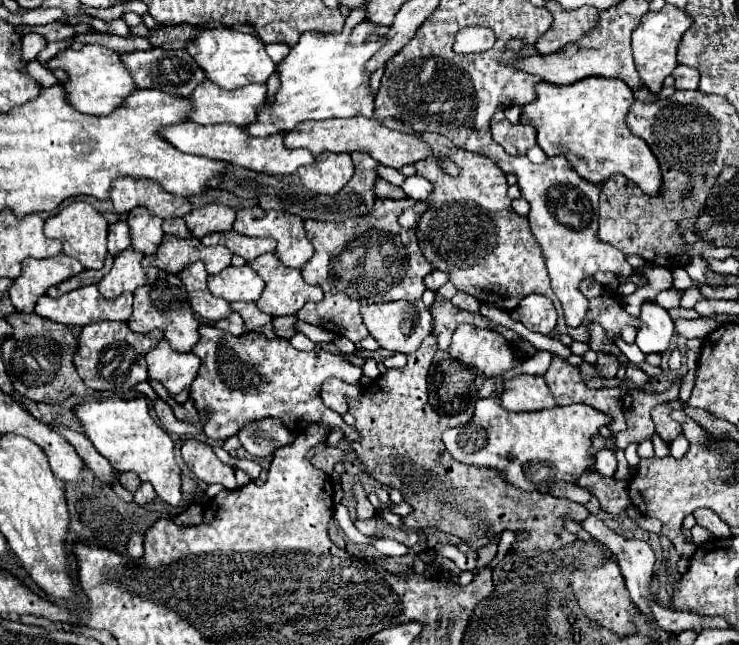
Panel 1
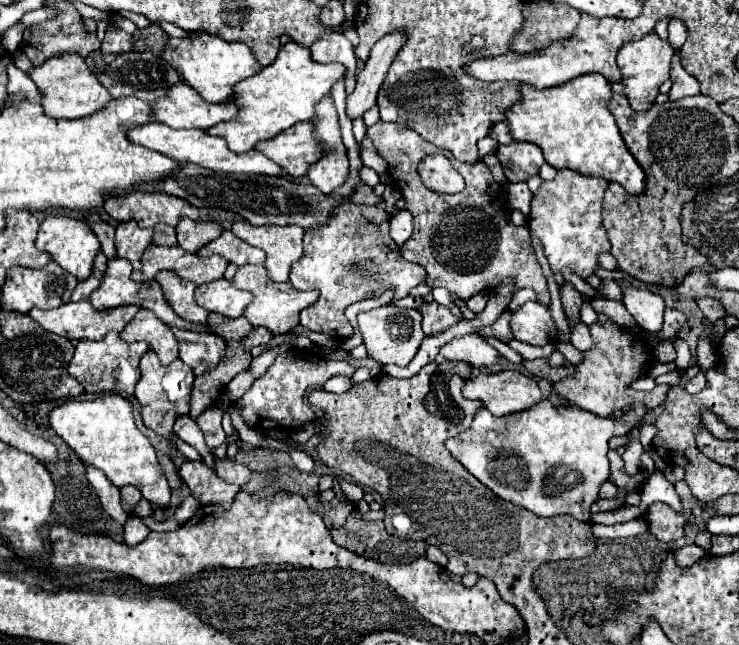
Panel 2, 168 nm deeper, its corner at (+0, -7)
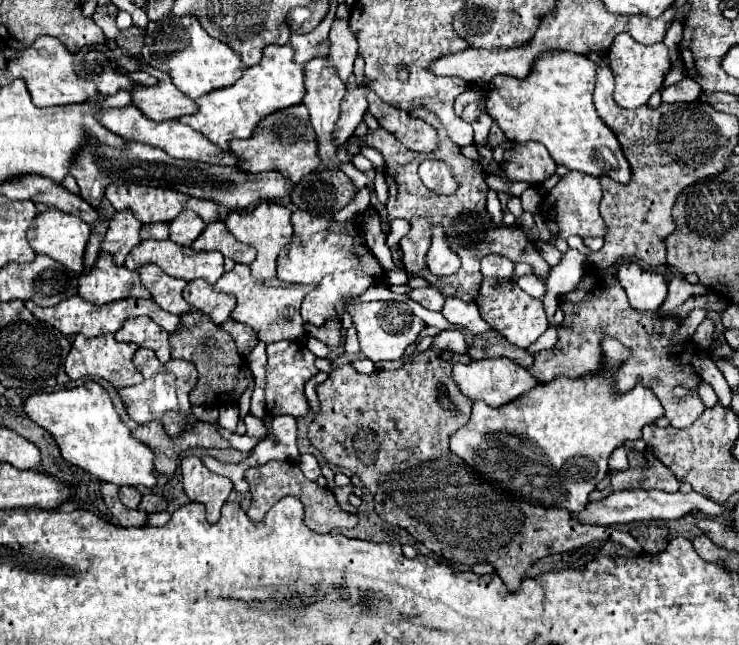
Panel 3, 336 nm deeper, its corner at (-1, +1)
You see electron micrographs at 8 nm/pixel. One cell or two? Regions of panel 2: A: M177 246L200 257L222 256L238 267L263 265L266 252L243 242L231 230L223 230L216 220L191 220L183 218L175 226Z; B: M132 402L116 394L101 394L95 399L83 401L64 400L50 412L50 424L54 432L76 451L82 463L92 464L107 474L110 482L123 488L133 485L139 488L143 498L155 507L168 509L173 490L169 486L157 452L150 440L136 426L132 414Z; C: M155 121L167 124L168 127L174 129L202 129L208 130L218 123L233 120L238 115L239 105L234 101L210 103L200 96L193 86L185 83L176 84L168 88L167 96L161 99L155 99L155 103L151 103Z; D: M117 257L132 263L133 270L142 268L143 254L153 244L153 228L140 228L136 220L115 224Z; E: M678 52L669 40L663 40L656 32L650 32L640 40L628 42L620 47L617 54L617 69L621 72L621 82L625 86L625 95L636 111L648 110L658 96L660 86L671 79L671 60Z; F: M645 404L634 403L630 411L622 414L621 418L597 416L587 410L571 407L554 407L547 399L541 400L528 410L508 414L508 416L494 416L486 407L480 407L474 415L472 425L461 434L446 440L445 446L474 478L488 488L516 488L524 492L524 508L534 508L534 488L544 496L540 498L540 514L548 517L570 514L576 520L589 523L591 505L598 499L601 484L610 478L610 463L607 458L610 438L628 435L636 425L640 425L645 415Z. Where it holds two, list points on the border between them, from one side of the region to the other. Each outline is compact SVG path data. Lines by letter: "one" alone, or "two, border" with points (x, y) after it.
A: two, border (223, 231), (200, 247), (197, 250), (198, 252)
B: one
C: one
D: one
E: one
F: one

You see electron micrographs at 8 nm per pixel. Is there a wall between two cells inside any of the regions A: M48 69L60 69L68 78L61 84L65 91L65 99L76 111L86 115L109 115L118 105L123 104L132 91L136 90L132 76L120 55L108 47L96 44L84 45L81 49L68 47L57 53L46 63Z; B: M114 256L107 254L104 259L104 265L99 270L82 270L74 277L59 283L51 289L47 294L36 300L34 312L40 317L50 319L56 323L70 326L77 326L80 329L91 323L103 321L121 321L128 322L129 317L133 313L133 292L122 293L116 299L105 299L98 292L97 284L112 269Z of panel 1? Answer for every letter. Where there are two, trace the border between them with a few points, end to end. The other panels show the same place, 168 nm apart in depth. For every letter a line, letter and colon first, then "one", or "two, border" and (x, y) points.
A: one
B: two, border (96, 284), (79, 286), (61, 295), (53, 296), (46, 294)

